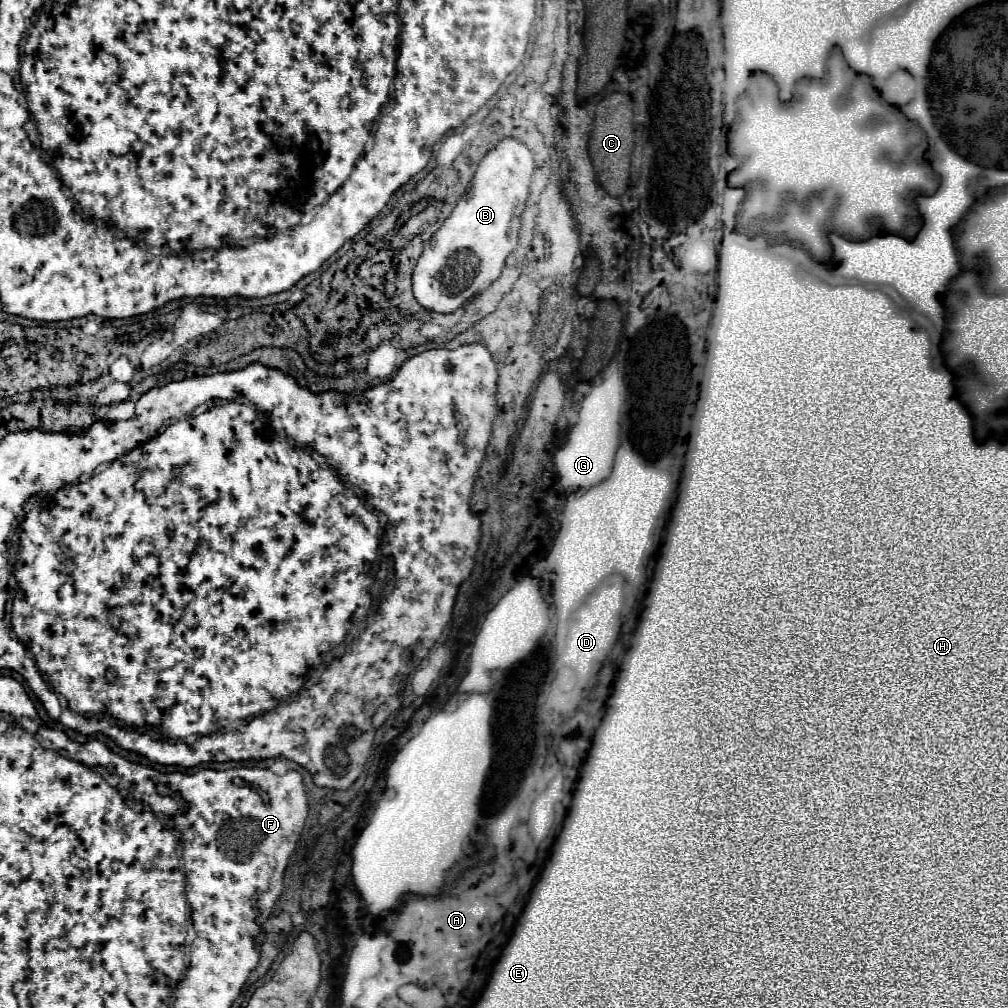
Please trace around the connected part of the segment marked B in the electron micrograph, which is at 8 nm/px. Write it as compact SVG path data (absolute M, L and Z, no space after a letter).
M503 138L477 166L469 190L433 234L413 270L413 294L421 306L433 312L455 312L499 278L507 256L517 246L521 212L527 202L533 176L533 154L515 140Z

